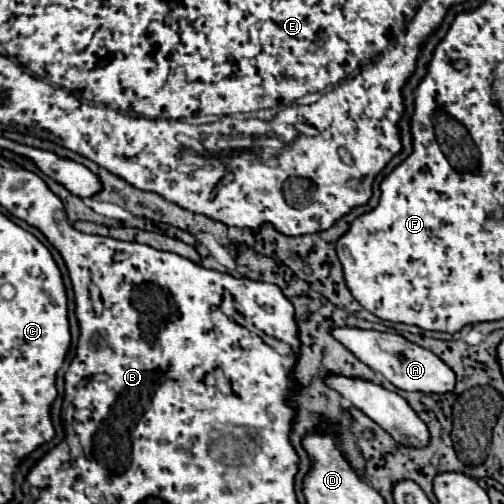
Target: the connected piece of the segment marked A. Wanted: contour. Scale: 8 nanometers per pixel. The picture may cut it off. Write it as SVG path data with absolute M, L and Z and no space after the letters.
M333 329L335 339L339 339L357 359L361 359L365 365L369 365L375 373L381 373L385 379L389 379L397 389L403 391L421 391L421 393L449 393L455 389L455 373L453 369L443 363L435 353L429 349L415 345L407 341L399 333L379 333L379 331L365 331L365 329Z

